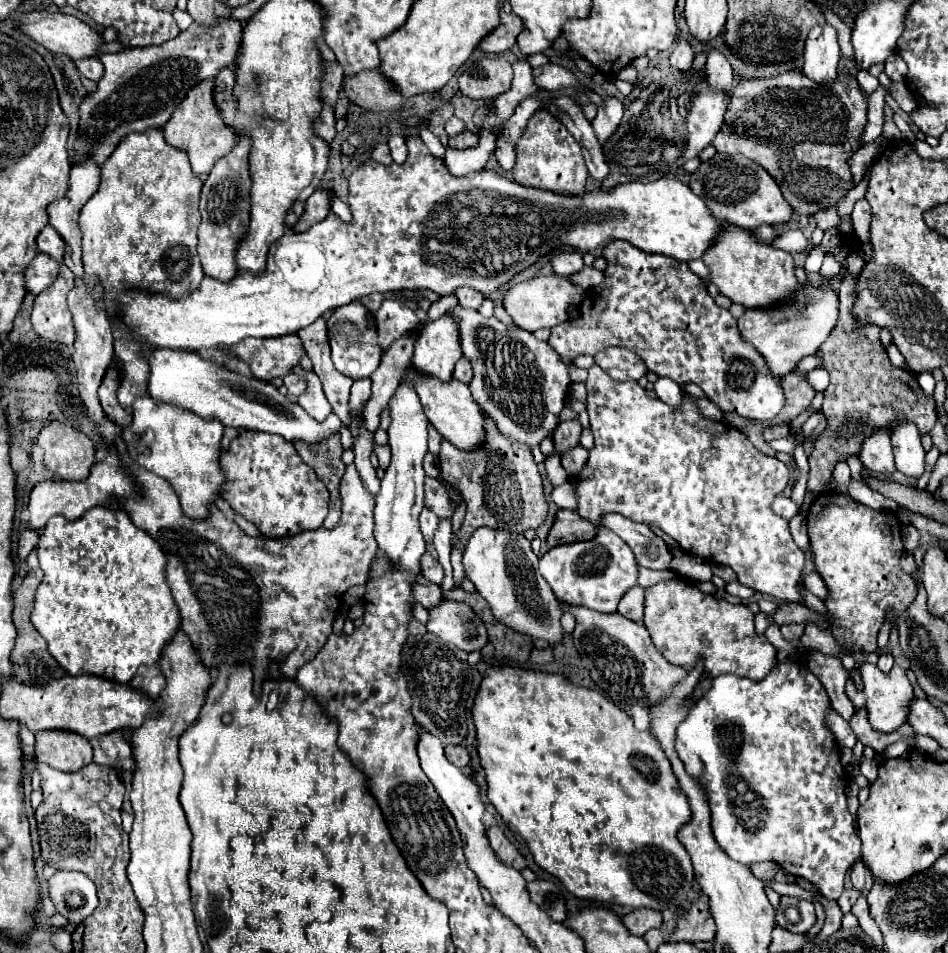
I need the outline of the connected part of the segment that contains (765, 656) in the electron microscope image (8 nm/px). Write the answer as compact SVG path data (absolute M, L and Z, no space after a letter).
M666 580L646 588L644 624L654 646L670 664L690 670L702 660L710 678L734 674L760 682L776 666L776 650L766 636L754 632L754 614L744 604L734 606L700 592L692 582Z

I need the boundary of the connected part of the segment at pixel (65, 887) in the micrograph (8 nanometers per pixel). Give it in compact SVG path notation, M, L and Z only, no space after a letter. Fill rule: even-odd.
M56 872L54 876L48 878L48 890L50 890L50 898L56 906L56 912L66 916L68 922L74 922L74 924L80 924L98 906L96 886L92 884L92 880L86 874L80 874L80 872ZM70 892L78 892L82 896L80 908L68 906L66 896Z

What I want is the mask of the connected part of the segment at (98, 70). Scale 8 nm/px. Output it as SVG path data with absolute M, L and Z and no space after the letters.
M80 58L80 60L74 60L78 70L88 78L88 80L100 80L100 76L104 74L104 68L100 64L98 58Z

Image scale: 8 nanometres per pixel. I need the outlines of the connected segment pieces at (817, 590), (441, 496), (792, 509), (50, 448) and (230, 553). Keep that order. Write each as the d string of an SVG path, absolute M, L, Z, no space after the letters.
M810 572L804 576L804 588L810 590L814 596L818 596L820 600L824 600L824 596L828 594L828 590L824 588L824 582L820 580L818 572Z
M426 478L424 502L426 502L426 508L432 510L438 518L450 518L454 514L454 508L448 500L448 494L436 478Z
M778 496L778 498L772 502L770 508L772 508L774 514L778 514L778 516L782 516L782 518L786 518L786 520L790 520L792 516L798 514L798 504L794 504L790 498L784 498L784 496Z
M50 422L36 438L36 444L44 450L44 466L62 480L84 480L94 466L92 440L66 424Z
M78 164L70 170L70 190L66 198L48 208L50 224L66 242L64 264L76 276L74 288L68 294L68 306L76 326L72 362L76 366L82 406L86 408L88 418L96 424L104 444L116 448L118 458L138 484L138 494L132 500L124 500L124 510L128 512L130 508L128 514L132 522L138 528L148 530L166 554L166 580L180 610L182 630L190 636L208 668L218 662L250 662L254 688L256 694L260 694L268 662L278 660L282 674L286 678L294 678L298 668L312 660L332 634L332 622L342 594L350 586L366 584L370 578L372 560L378 552L372 520L374 496L364 488L356 466L348 464L340 482L342 518L334 528L320 526L318 530L300 532L300 536L284 540L268 540L262 536L250 538L216 506L208 506L206 518L188 518L182 512L180 500L170 482L146 468L140 468L128 456L122 440L122 428L106 418L96 394L104 372L110 368L110 358L114 356L114 338L104 306L96 308L96 302L100 304L98 284L90 292L84 284L78 216L98 186L100 168L94 164Z

